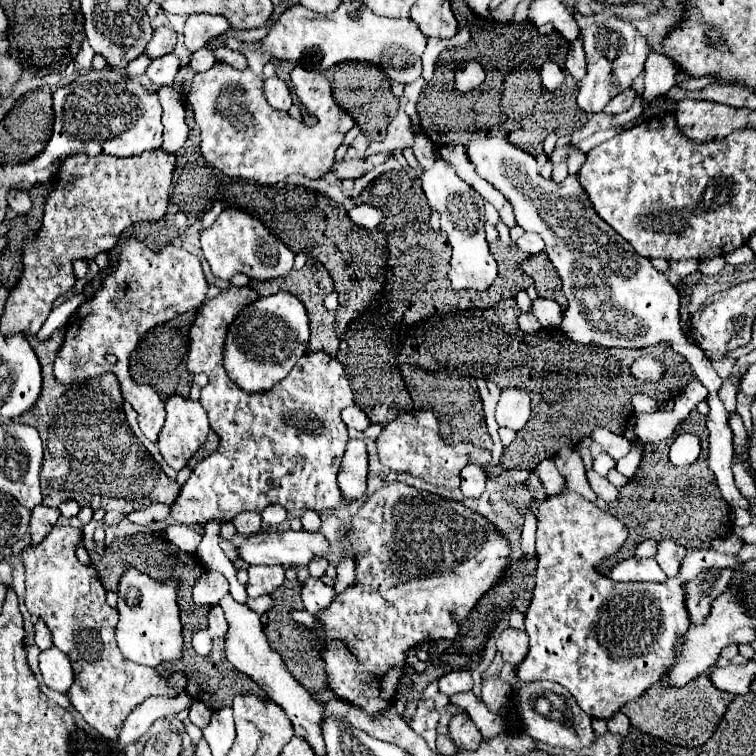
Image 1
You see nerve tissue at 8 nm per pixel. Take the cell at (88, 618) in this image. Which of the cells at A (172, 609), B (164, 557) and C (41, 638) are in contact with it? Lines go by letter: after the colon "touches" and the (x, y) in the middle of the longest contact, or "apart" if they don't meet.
A: touches (120, 650)
B: touches (98, 578)
C: touches (48, 629)

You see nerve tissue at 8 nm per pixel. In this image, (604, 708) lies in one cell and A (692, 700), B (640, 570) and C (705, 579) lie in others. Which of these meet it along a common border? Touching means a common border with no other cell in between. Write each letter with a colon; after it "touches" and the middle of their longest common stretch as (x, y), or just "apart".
A: touches (640, 696)
B: touches (636, 581)
C: touches (693, 579)

